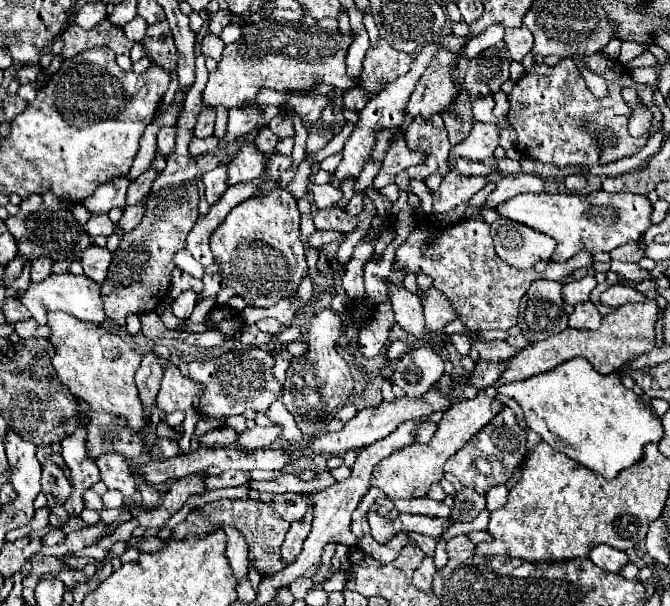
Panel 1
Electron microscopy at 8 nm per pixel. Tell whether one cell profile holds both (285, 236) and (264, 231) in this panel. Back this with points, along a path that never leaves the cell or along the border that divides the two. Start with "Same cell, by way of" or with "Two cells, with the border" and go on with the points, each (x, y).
Same cell, by way of (275, 234)

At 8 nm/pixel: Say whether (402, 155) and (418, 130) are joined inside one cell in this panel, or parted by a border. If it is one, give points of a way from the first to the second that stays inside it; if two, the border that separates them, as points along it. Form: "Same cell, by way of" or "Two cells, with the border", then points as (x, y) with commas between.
Two cells, with the border (404, 138), (406, 144), (412, 150), (421, 152), (424, 155), (422, 163), (412, 166), (410, 169), (407, 169), (406, 171)

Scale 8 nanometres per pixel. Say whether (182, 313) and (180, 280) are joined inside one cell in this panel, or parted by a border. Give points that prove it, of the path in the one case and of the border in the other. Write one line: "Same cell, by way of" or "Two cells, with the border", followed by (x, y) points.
Two cells, with the border (174, 300), (177, 299), (177, 297), (180, 297), (181, 293), (187, 292), (188, 290), (191, 290), (192, 292), (195, 292), (197, 294)

